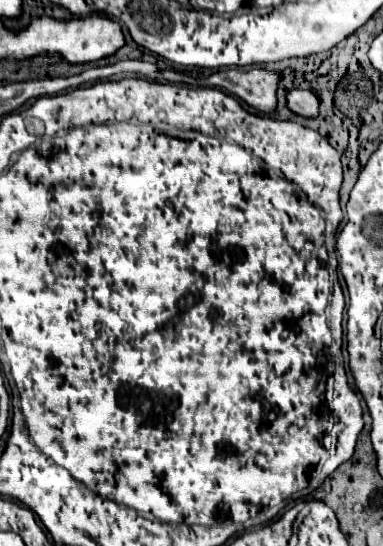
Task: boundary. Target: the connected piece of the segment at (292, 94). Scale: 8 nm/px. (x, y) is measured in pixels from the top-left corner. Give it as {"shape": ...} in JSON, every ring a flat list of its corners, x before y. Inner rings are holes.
{"shape":[[290,90,288,96,288,108,304,118,316,118,318,116,318,108,320,108,320,100,316,94,312,94,310,90]]}

